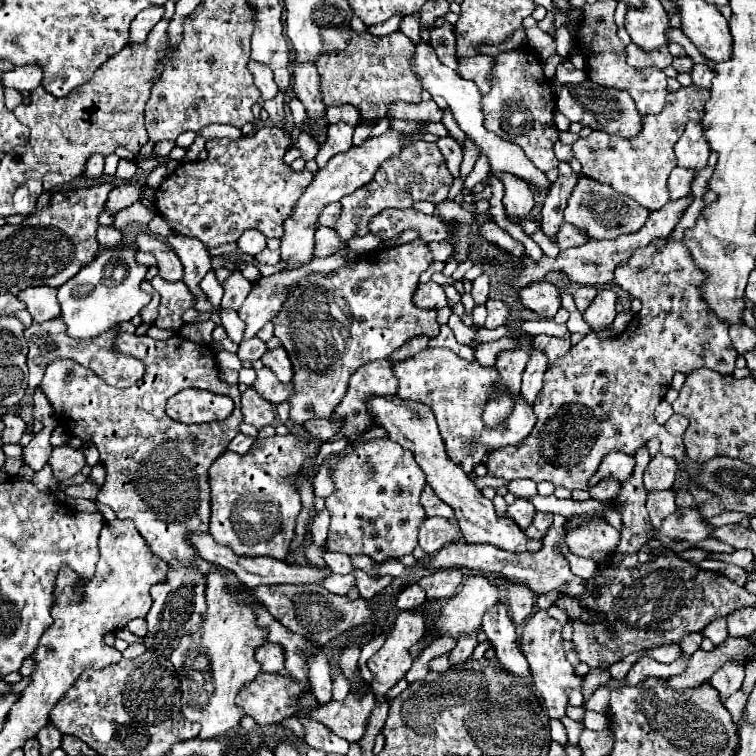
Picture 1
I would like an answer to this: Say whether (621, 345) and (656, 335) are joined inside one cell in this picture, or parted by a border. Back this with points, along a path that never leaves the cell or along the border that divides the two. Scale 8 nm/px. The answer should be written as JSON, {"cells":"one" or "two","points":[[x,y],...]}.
{"cells":"one","points":[[640,340]]}

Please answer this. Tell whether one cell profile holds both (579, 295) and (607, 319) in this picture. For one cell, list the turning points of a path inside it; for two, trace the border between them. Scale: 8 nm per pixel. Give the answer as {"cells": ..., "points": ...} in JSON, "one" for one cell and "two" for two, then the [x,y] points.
{"cells":"two","points":[[582,314],[582,312],[584,312],[584,310],[587,310],[587,307],[589,307],[589,305],[593,302],[593,299],[598,295],[599,287]]}

